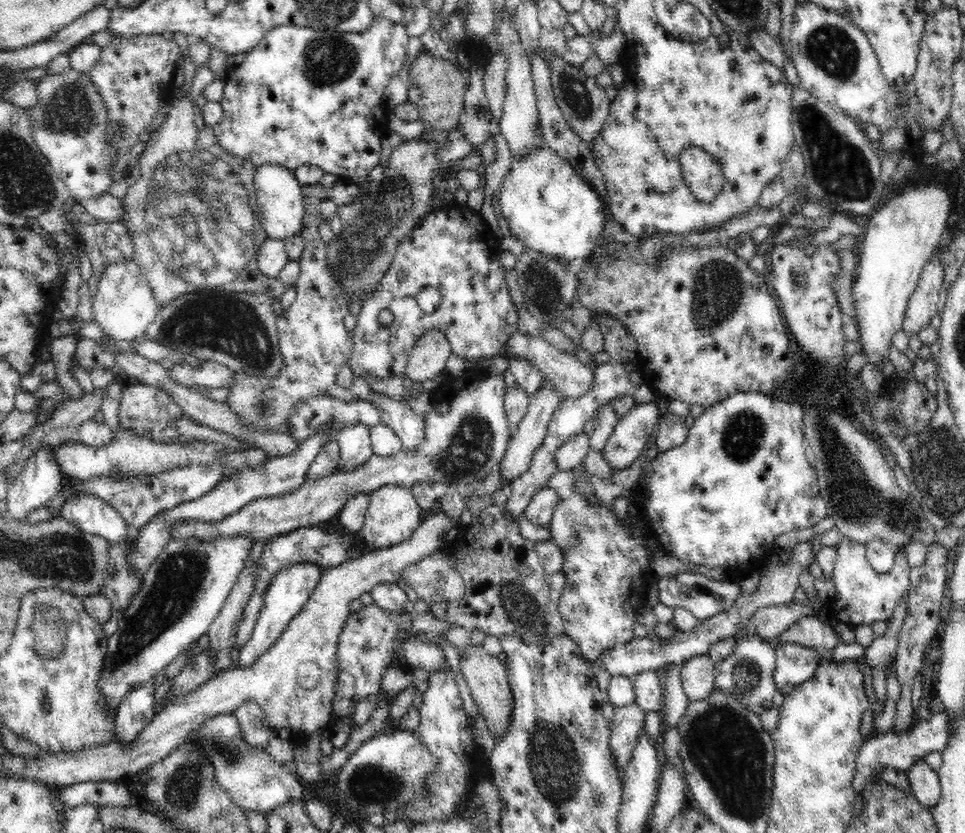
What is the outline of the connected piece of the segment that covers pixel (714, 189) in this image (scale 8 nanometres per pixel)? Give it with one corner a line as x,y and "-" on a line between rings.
690,146
680,154
680,170
686,187
700,201
712,203
724,182
721,166
701,148

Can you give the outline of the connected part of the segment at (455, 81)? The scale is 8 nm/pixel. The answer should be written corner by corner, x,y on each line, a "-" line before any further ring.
423,48
419,52
420,56
414,60
414,66
410,68
408,101
418,107
426,131
438,129
450,132
461,122
468,79
464,79
461,70
450,60
434,58
432,52

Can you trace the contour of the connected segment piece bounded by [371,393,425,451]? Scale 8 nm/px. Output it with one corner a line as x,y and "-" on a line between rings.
377,393
371,399
371,404
381,408
382,424
392,428
402,442
403,449
414,451
425,442
425,420
422,416
415,414
407,402
396,401

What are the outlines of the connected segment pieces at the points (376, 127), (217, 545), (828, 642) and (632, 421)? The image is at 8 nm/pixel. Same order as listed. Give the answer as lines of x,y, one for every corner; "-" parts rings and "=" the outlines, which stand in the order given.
375,17
374,22
368,30
358,33
341,33
334,29
320,30
305,26
282,25
270,32
270,35
263,41
263,44
254,46
246,53
246,58
240,66
231,67
231,72
226,76
221,100
223,117
222,120
213,126
217,141
238,158
250,161
254,166
262,166
266,163
277,164
294,172
298,167
314,165
320,167
324,172
336,174
342,181
355,184
359,188
367,190
370,171
378,166
382,138
389,130
387,127
387,116
390,110
387,108
383,98
385,86
392,80
402,68
407,58
408,38
406,29
401,20
392,21
387,18
=
246,536
216,538
214,542
209,543
197,540
172,540
152,561
149,569
143,574
140,590
125,610
117,630
108,638
108,652
105,654
98,687
100,695
104,695
110,705
112,719
115,720
121,700
133,686
143,685
158,676
184,648
197,642
200,636
209,630
211,622
220,614
220,609
224,606
238,575
244,570
253,546
253,540
=
802,616
778,638
778,644
794,643
806,648
826,650
832,650
839,643
838,634
831,622
826,623
816,616
=
648,402
638,403
619,420
602,450
614,471
629,468
643,454
648,438
659,425
660,416
657,402

